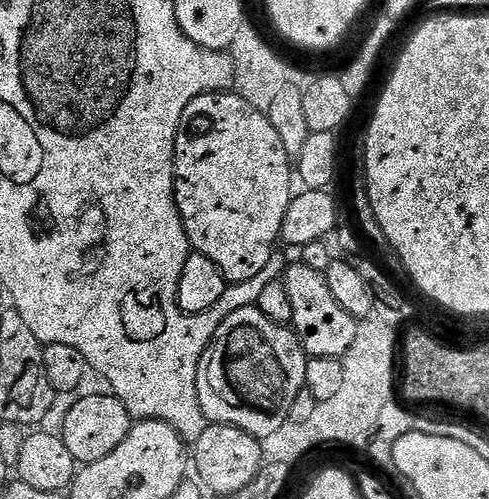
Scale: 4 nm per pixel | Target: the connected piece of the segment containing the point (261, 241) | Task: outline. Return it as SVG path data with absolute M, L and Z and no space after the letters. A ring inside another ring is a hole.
M235 93L203 95L194 101L190 101L190 105L186 105L186 113L182 113L182 121L178 125L178 133L176 134L174 177L176 178L176 204L184 222L189 248L197 255L210 257L210 261L214 261L214 265L218 265L218 269L222 269L222 277L226 277L229 285L245 283L250 281L250 277L258 277L258 273L266 268L266 263L270 261L270 257L277 254L276 243L281 242L282 221L286 217L286 209L290 209L294 198L294 190L292 191L294 159L286 153L286 148L282 145L282 140L278 137L278 132L274 129L274 125L271 124L267 114L254 108L253 105L247 104L242 97Z

